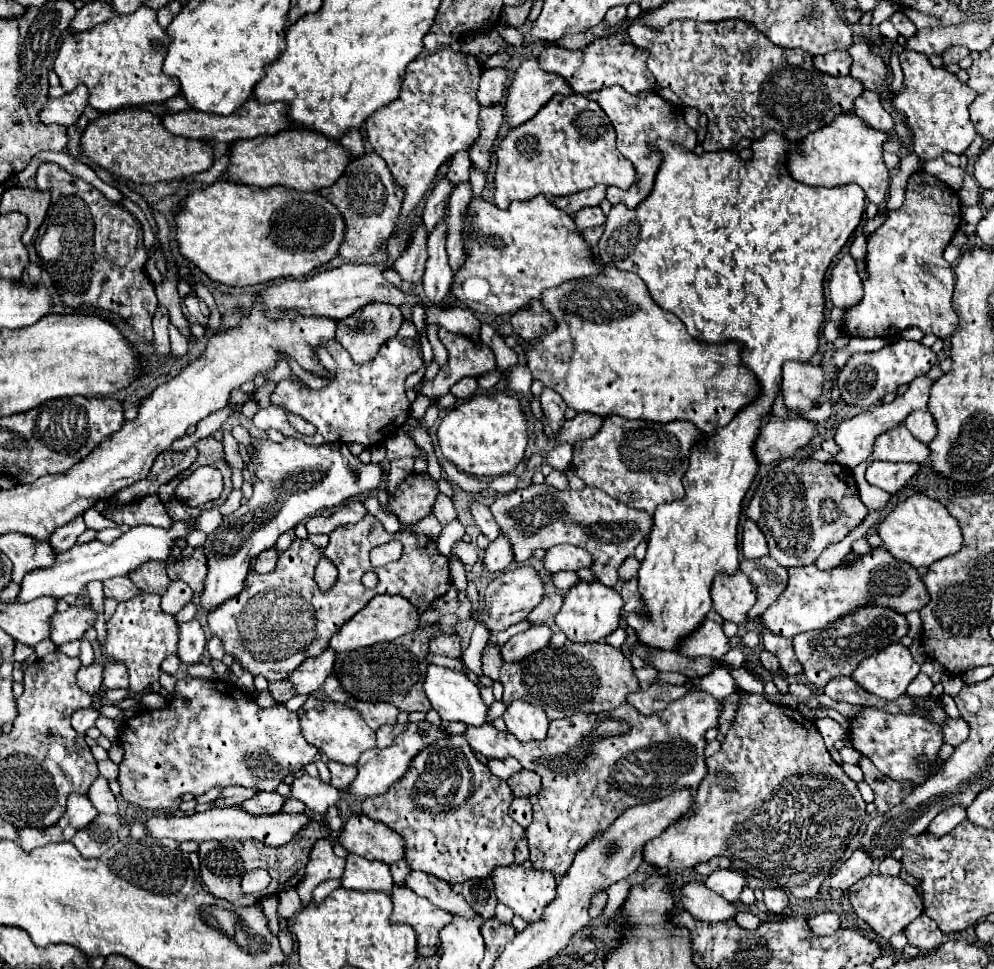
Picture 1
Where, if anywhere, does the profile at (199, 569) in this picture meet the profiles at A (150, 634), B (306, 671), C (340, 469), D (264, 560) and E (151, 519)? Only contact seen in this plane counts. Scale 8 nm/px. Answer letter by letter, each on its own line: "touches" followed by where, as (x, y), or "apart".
A: apart
B: apart
C: touches (206, 568)
D: apart
E: apart

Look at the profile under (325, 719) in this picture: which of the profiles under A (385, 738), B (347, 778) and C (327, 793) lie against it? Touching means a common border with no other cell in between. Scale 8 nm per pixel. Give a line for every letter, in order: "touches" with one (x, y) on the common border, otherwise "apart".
A: touches (376, 738)
B: touches (342, 763)
C: apart

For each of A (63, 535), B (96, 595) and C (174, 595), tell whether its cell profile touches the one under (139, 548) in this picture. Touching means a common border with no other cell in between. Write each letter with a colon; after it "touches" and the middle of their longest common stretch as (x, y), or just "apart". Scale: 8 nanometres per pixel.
A: touches (66, 549)
B: touches (91, 582)
C: apart

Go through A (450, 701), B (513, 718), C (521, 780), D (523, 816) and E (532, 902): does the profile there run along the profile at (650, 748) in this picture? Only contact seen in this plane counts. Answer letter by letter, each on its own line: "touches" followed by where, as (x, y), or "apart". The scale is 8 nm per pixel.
A: touches (478, 725)
B: touches (529, 741)
C: touches (538, 774)
D: touches (532, 817)
E: touches (545, 870)

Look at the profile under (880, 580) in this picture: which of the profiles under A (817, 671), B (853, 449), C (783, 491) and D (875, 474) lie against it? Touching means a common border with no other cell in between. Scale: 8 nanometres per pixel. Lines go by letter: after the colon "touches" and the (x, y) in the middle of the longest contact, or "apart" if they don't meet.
A: touches (848, 613)
B: apart
C: touches (801, 566)
D: apart

